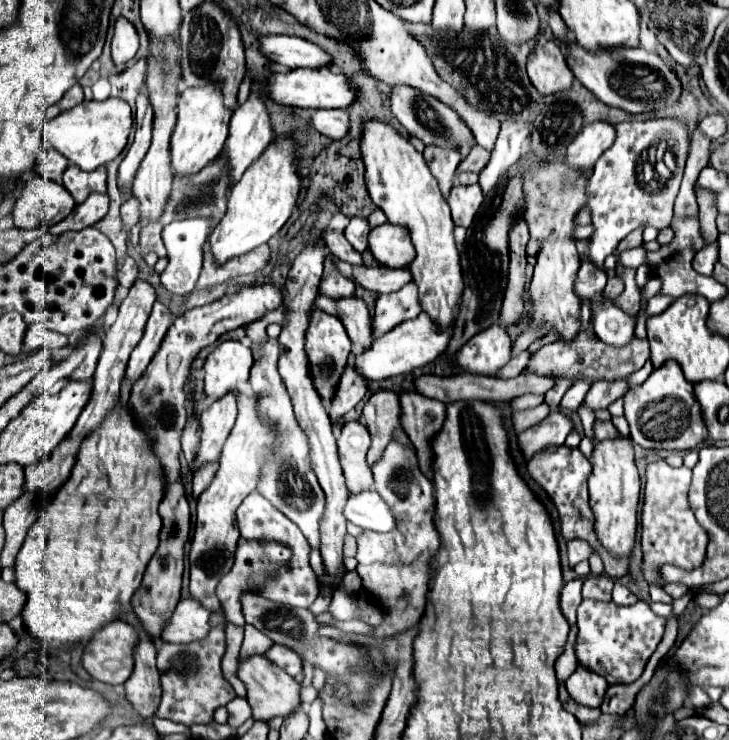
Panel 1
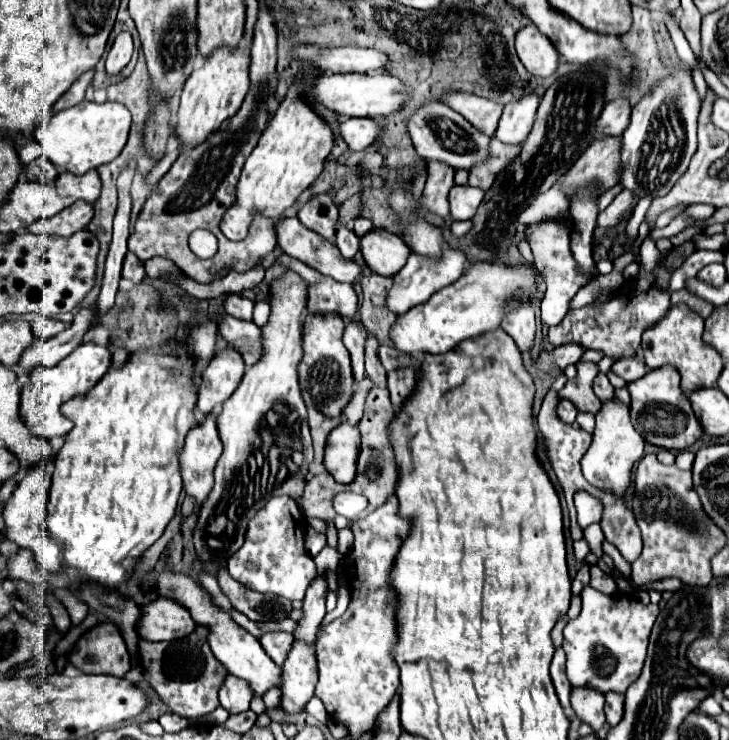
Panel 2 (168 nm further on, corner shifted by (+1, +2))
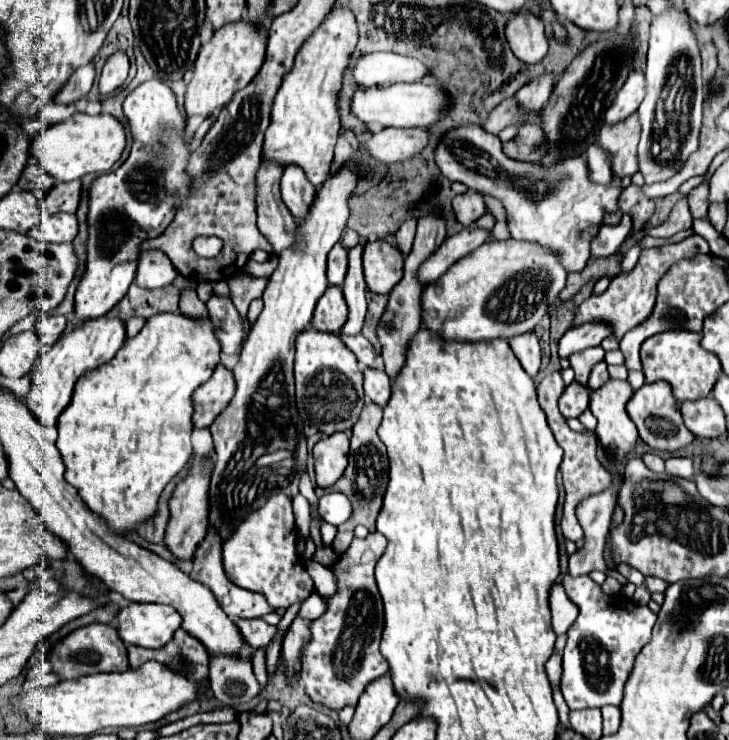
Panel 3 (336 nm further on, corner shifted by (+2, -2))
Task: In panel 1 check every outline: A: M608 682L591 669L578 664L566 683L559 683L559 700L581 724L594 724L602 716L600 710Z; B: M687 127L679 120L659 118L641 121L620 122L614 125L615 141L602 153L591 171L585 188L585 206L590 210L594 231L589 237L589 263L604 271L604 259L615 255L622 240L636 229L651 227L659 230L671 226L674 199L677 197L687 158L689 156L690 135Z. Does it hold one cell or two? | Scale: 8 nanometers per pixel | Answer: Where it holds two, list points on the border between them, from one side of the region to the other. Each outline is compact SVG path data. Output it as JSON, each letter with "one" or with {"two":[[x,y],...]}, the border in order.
{"A":{"two":[[565,683],[565,689],[579,704],[598,707]]},"B":"one"}

